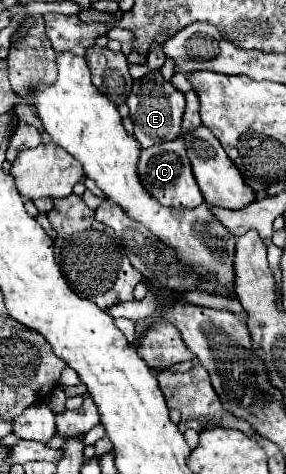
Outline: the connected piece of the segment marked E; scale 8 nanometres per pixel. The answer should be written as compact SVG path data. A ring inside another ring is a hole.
M149 72L133 82L133 90L127 96L127 106L131 110L131 120L135 124L135 138L143 148L179 138L181 116L185 112L185 96L179 90L175 90L171 82L163 80L159 72Z

